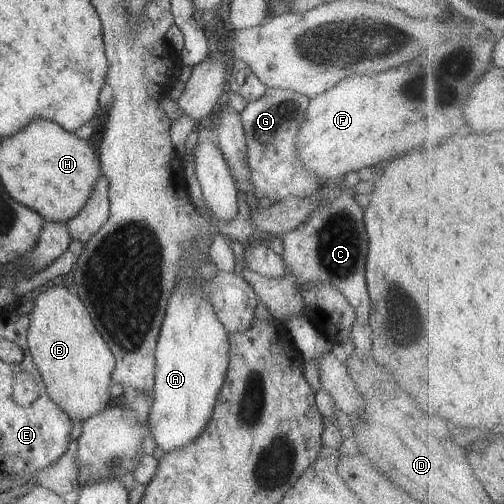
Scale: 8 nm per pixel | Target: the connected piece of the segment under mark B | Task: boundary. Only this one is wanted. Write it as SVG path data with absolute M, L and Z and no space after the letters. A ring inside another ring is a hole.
M63 285L49 287L45 292L39 293L33 302L33 309L28 314L26 343L33 364L44 382L46 395L71 421L84 421L106 408L110 399L109 382L111 383L110 374L114 367L113 353L93 328L94 324L80 298L69 293Z

